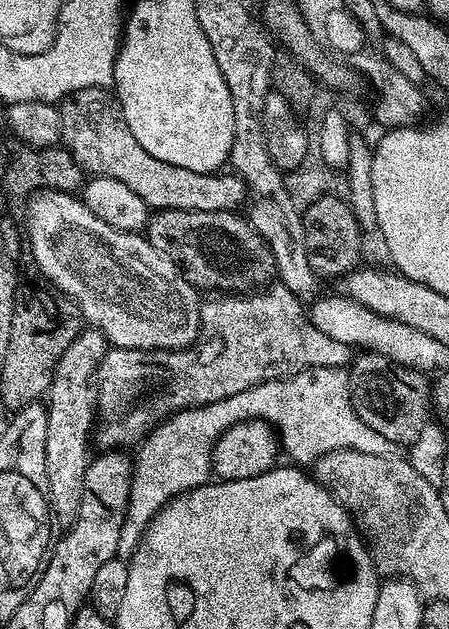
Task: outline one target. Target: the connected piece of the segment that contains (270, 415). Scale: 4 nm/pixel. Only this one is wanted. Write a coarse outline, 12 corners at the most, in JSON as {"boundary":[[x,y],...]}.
{"boundary":[[309,368],[167,416],[137,449],[119,557],[211,479],[214,444],[266,421],[298,466],[393,453],[346,368]]}

